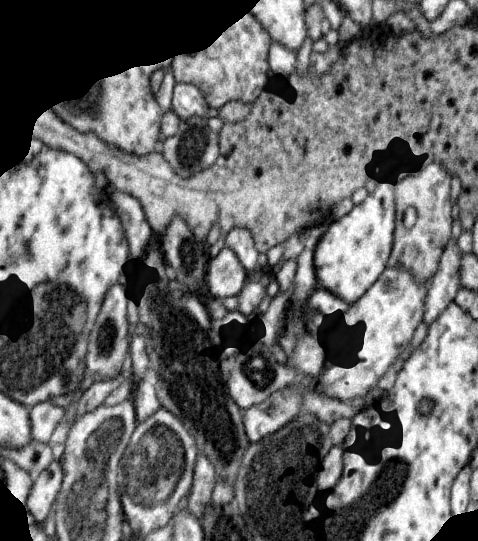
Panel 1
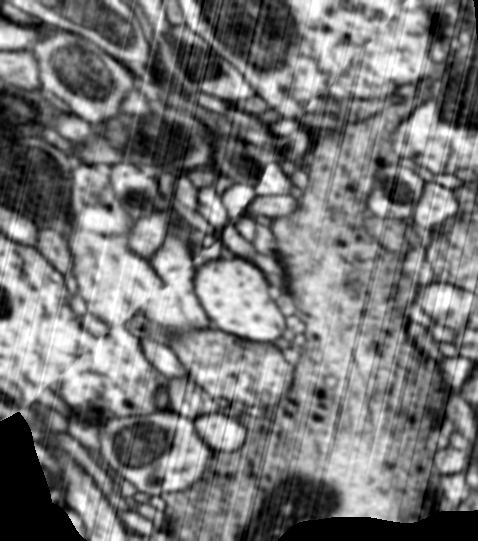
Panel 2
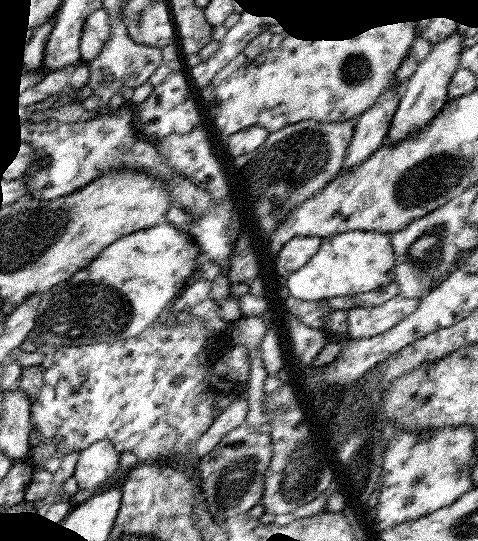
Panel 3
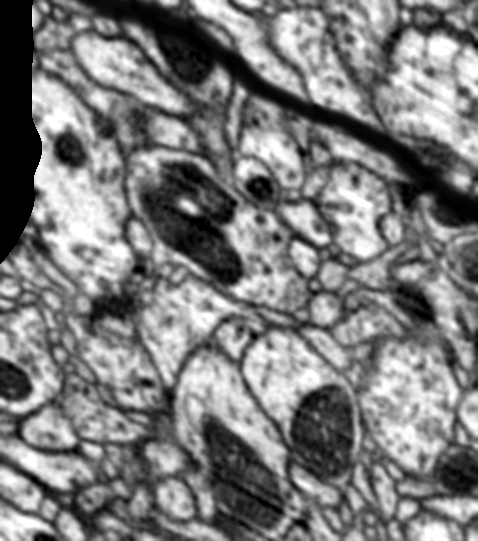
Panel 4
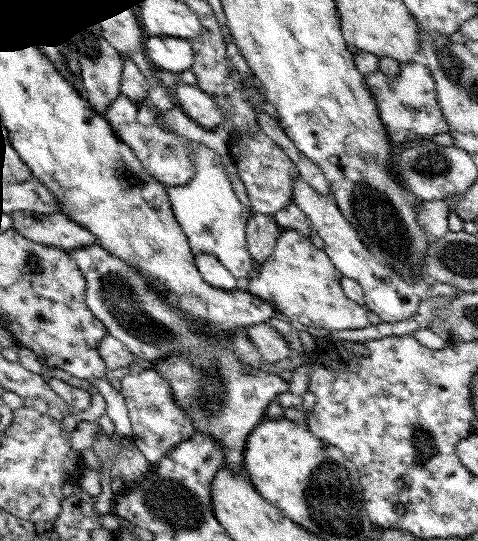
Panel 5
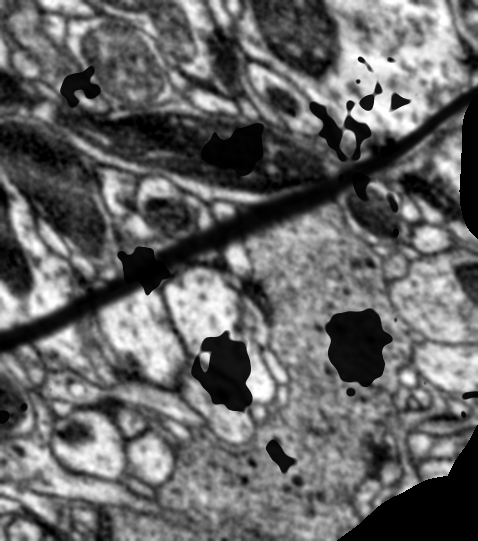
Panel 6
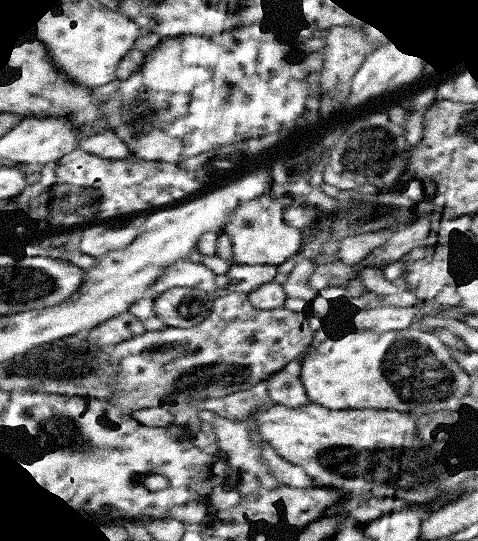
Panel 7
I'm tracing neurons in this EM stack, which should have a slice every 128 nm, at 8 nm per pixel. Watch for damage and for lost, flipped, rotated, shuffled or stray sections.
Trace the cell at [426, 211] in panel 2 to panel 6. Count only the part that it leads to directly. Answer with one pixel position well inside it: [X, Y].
[427, 240]

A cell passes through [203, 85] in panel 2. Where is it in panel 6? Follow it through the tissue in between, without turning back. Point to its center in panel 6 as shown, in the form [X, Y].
[301, 117]

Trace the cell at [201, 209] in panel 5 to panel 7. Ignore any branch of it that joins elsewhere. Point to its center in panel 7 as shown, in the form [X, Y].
[191, 273]

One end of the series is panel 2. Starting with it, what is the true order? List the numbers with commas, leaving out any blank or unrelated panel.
2, 1, 6, 7, 4, 3, 5

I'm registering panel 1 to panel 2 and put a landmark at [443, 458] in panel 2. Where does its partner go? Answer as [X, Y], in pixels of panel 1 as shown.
[431, 13]

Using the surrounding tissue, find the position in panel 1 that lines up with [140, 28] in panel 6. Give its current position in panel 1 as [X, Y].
[113, 468]

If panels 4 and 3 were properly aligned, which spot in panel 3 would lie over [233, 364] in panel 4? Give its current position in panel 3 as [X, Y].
[171, 216]

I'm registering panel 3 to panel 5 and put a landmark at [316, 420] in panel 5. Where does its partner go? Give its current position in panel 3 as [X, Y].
[170, 309]

